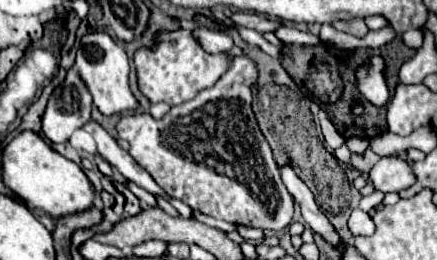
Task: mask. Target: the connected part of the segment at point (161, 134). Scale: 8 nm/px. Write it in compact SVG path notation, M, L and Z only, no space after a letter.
M240 54L234 58L230 70L216 82L214 88L202 90L196 98L180 106L172 106L172 110L160 120L152 118L148 112L122 116L116 124L116 132L118 138L128 140L130 156L154 178L154 182L168 196L186 202L190 208L196 208L202 214L232 224L244 224L262 230L284 230L294 216L294 198L280 180L280 170L272 156L272 148L260 132L260 126L252 112L252 86L256 82L256 62L250 56Z

